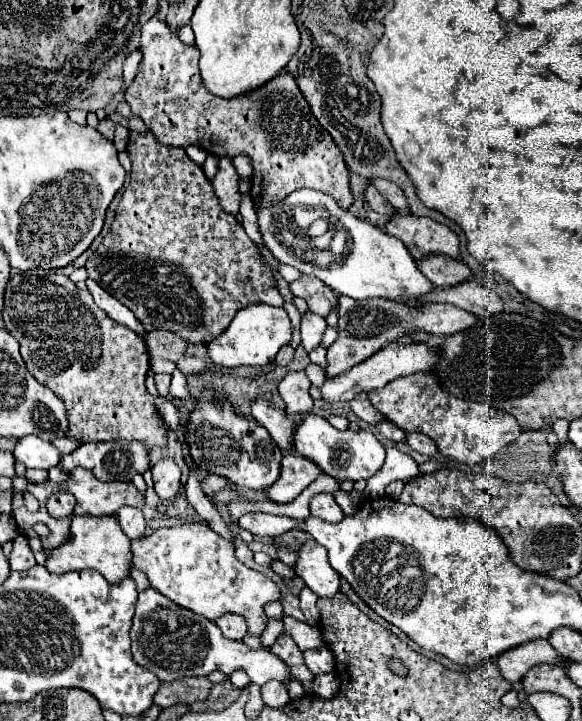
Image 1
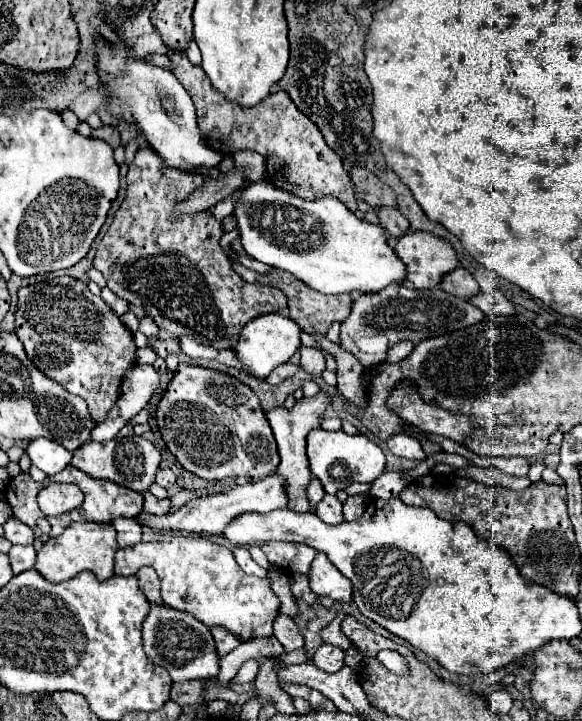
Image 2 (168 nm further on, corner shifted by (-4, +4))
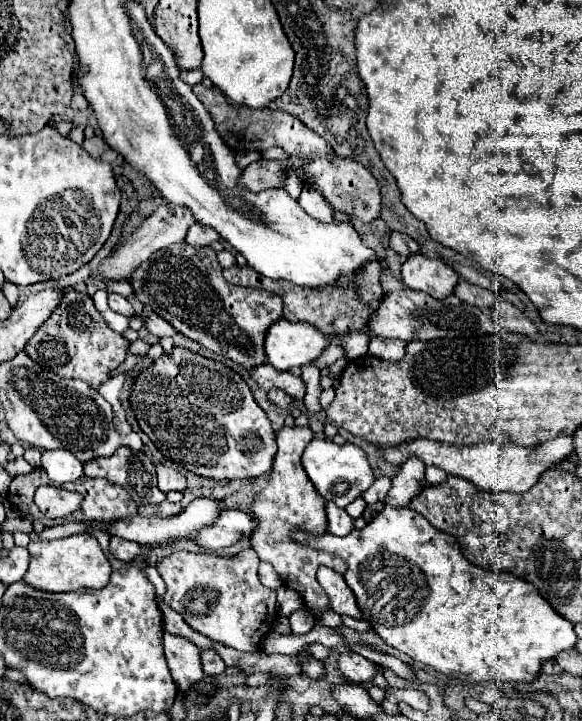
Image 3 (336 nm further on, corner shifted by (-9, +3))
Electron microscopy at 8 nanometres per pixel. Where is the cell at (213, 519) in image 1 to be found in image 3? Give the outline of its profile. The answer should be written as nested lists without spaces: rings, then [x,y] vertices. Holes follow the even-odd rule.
[[[281,586],[277,593],[277,608],[281,616],[291,616],[295,610],[302,607],[303,601],[297,592],[291,592],[289,588]]]

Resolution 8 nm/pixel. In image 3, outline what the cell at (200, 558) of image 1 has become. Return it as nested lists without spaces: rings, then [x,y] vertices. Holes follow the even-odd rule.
[[[247,548],[233,558],[173,552],[169,558],[163,558],[157,570],[167,584],[165,604],[181,614],[195,632],[235,650],[255,652],[277,622],[275,592],[259,582],[257,566],[257,552]]]

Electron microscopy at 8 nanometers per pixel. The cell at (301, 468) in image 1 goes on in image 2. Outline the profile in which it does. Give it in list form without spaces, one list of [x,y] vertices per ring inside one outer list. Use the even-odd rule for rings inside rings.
[[[274,473],[270,477],[264,477],[264,479],[246,483],[242,487],[234,487],[228,493],[218,493],[218,495],[208,495],[208,497],[192,499],[186,505],[182,505],[178,511],[168,513],[168,515],[162,515],[162,517],[148,515],[148,513],[140,513],[138,515],[138,521],[142,525],[152,527],[152,529],[164,529],[164,531],[178,529],[178,531],[186,531],[186,533],[202,533],[202,535],[210,533],[212,535],[212,533],[222,533],[224,527],[234,517],[238,517],[240,513],[246,513],[246,511],[268,513],[268,511],[274,511],[274,509],[284,509],[286,505],[288,505],[288,495],[284,493],[284,479],[278,473]]]

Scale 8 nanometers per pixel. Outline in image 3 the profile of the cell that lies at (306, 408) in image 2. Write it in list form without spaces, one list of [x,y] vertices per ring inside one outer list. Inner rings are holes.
[[[285,426],[277,432],[277,454],[275,454],[269,482],[259,494],[255,494],[253,502],[249,504],[249,512],[257,520],[257,526],[255,526],[253,534],[249,536],[249,542],[251,542],[251,548],[257,550],[259,558],[263,562],[269,562],[275,568],[283,586],[301,594],[301,598],[303,598],[305,606],[309,606],[309,610],[327,612],[329,598],[323,592],[323,588],[319,586],[315,574],[317,574],[319,566],[327,566],[343,576],[345,562],[341,562],[341,558],[337,558],[329,552],[313,550],[313,548],[303,546],[291,538],[291,532],[295,528],[301,528],[301,530],[309,532],[311,536],[321,536],[327,532],[325,500],[321,498],[321,494],[317,494],[317,490],[309,482],[309,478],[301,466],[301,454],[303,454],[305,446],[311,442],[311,438],[313,438],[313,432],[307,426],[291,426],[291,428]]]

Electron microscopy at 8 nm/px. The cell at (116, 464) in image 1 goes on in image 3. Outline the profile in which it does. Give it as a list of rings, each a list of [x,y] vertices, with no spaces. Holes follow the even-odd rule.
[[[121,448],[109,458],[95,458],[85,464],[85,476],[91,478],[101,476],[113,484],[123,486],[139,506],[161,504],[167,498],[157,488],[155,468],[145,452],[137,454],[129,448]],[[129,476],[131,476],[131,484],[129,484]]]

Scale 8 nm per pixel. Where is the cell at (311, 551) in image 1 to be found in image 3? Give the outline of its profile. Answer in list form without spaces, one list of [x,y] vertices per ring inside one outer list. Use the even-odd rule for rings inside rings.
[[[321,566],[317,572],[317,582],[321,588],[327,592],[331,600],[331,610],[341,614],[341,616],[351,616],[351,618],[361,618],[361,610],[357,608],[357,602],[353,598],[353,592],[347,588],[345,580],[341,574]]]

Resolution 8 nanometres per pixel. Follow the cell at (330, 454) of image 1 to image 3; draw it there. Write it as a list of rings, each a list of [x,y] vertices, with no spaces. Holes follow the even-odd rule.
[[[313,438],[301,456],[301,464],[305,468],[307,478],[317,488],[317,492],[327,502],[335,502],[339,508],[345,508],[347,504],[351,504],[355,498],[359,498],[375,482],[375,476],[371,472],[371,466],[369,466],[365,452],[353,444],[339,446],[327,438],[323,438],[323,440]]]

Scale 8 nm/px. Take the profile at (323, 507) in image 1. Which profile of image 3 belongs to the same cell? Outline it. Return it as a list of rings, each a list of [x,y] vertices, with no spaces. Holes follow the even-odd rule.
[[[327,502],[327,522],[329,534],[345,536],[353,532],[353,518],[343,508],[337,508],[333,502]]]

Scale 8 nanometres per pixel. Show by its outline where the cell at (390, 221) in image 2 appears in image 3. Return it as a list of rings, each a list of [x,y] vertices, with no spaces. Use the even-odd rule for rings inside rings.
[[[391,232],[391,238],[389,238],[389,246],[403,258],[411,256],[411,254],[419,254],[419,244],[413,242],[411,236],[407,234],[401,234],[401,232]]]

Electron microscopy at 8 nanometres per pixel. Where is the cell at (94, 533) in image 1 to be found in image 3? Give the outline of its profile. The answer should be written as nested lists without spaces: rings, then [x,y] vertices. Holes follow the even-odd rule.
[[[75,534],[69,538],[59,540],[43,540],[43,542],[29,542],[29,570],[25,574],[25,582],[37,590],[47,592],[73,592],[79,588],[105,588],[111,576],[111,566],[107,556],[103,554],[99,542],[91,534]]]

